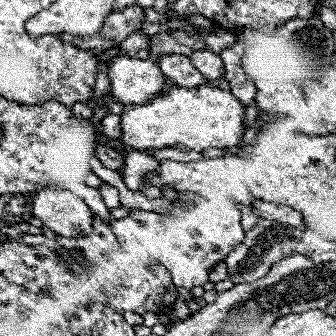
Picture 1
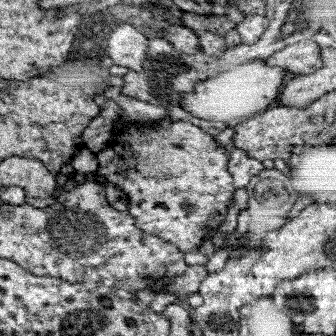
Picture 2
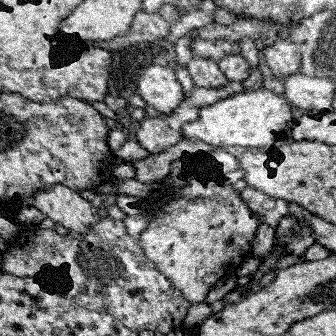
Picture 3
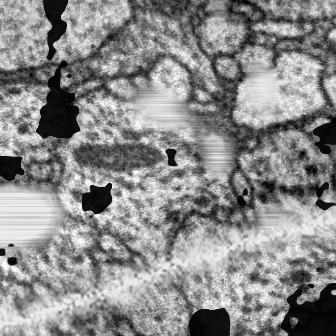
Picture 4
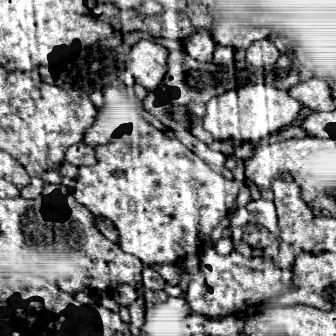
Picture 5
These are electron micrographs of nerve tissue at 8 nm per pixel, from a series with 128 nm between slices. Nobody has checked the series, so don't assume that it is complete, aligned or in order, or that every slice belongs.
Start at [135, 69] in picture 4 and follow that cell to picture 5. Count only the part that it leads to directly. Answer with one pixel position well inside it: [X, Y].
[164, 14]

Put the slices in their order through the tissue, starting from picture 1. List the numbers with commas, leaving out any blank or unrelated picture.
1, 3, 2, 5, 4

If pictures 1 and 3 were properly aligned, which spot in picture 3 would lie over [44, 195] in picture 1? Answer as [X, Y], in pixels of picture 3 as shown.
[70, 200]

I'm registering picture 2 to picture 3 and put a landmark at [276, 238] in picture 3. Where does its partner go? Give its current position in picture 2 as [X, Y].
[251, 198]

